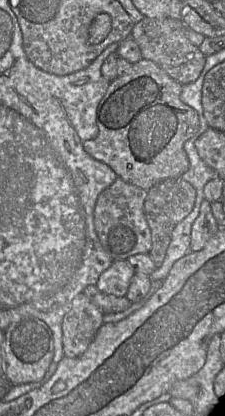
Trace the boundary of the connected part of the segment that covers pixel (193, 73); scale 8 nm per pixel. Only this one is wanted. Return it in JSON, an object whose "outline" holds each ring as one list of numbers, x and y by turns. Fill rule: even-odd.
{"outline":[[144,16,142,20,134,24,130,37,139,46,142,58,155,62,171,78,185,85,198,79,206,61,206,56,187,38,187,29,189,28,182,20,171,17,153,19]]}

